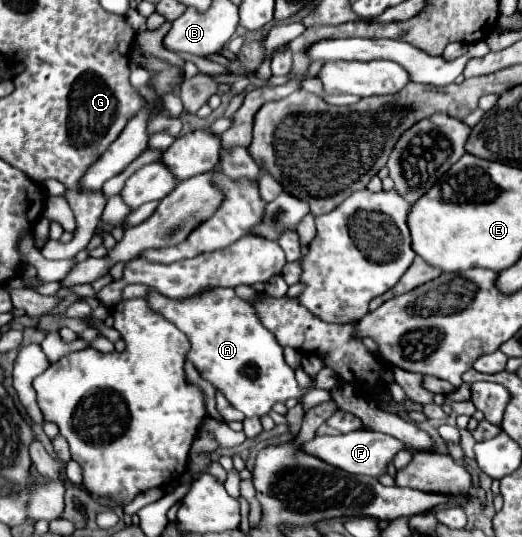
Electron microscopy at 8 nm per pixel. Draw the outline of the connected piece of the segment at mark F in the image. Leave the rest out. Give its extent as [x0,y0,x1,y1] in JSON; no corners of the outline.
[304,430,418,478]

